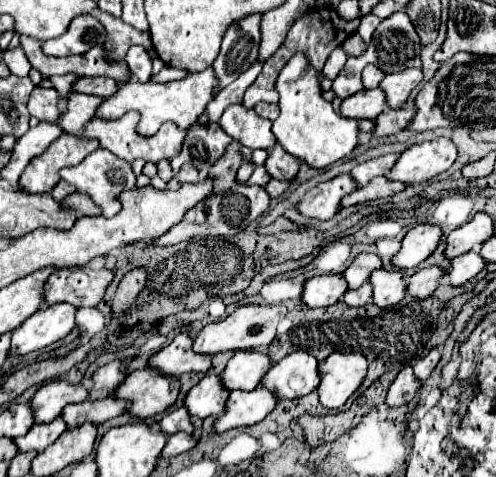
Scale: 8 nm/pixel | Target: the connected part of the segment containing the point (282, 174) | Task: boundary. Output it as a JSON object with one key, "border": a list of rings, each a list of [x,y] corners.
{"border":[[[275,143],[269,149],[269,157],[265,161],[265,169],[267,169],[271,179],[291,181],[297,175],[297,171],[299,171],[299,161],[297,161],[297,157],[291,157],[289,153],[285,153],[285,149],[281,149]]]}

